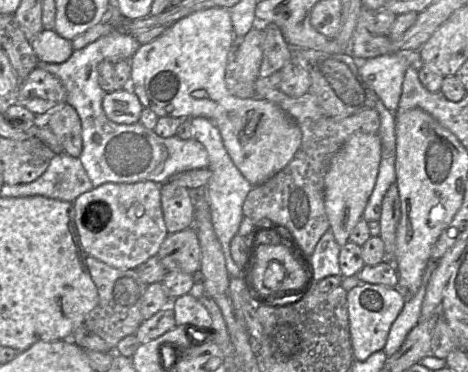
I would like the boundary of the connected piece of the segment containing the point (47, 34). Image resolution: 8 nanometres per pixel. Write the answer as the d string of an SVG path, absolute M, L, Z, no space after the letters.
M43 29L30 42L39 61L63 63L73 52L72 42L58 35L54 30Z

